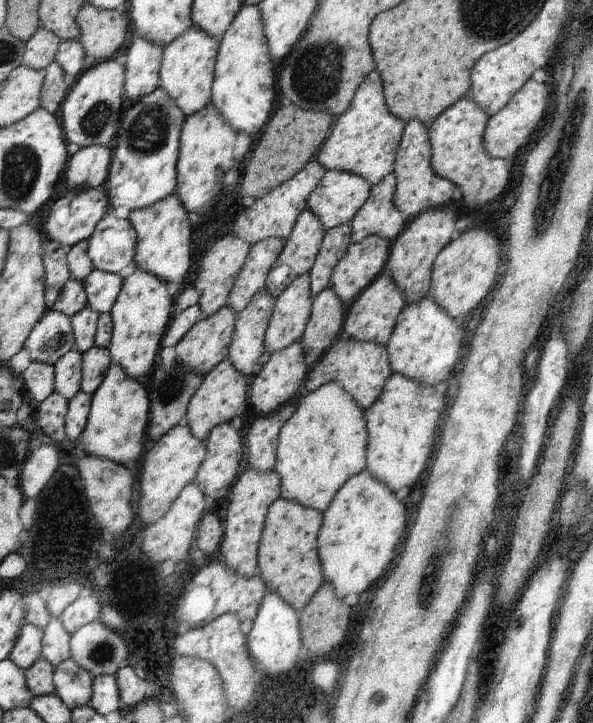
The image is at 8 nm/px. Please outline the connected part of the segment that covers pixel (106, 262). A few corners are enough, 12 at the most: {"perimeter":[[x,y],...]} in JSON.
{"perimeter":[[110,211],[88,253],[97,269],[119,274],[135,262],[130,219]]}

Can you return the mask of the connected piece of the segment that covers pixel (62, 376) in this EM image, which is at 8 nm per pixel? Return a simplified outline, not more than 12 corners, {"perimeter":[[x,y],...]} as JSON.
{"perimeter":[[69,351],[56,368],[56,391],[81,392],[84,353]]}

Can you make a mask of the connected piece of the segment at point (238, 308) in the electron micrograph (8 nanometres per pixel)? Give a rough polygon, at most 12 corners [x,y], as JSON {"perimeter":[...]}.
{"perimeter":[[284,239],[252,246],[228,298],[237,314],[265,288]]}

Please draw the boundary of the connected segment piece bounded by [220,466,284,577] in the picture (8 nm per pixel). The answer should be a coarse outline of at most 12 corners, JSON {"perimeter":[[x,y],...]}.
{"perimeter":[[247,466],[229,497],[221,554],[241,576],[260,576],[277,470]]}

